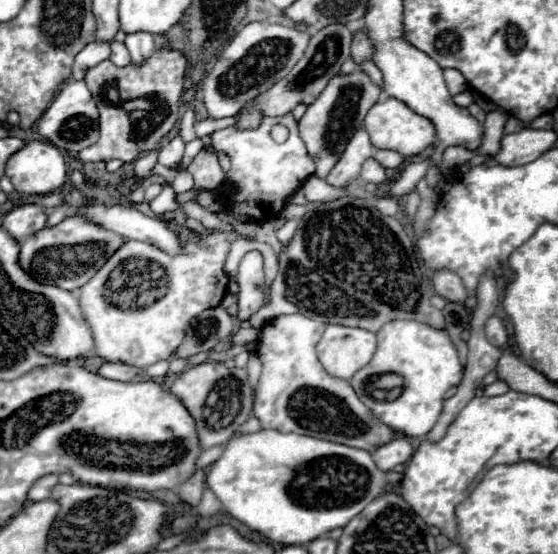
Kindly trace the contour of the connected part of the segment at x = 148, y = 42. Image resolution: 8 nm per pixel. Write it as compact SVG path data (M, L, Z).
M151 33L127 35L125 45L131 53L131 63L133 65L143 65L143 61L147 61L147 57L151 57L151 53L155 51L155 41L153 41Z

